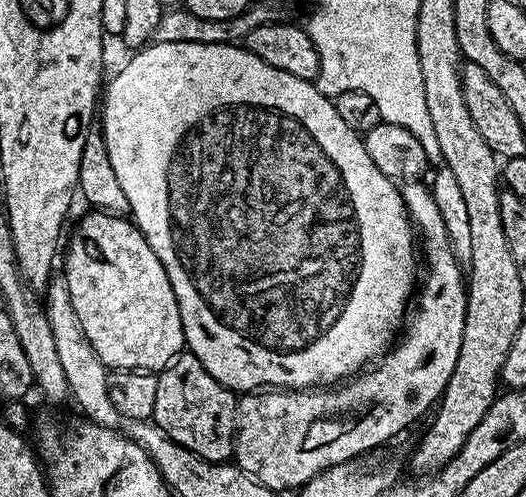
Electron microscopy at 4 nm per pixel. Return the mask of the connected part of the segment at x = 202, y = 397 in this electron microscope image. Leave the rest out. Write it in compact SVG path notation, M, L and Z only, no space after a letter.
M181 354L157 375L158 395L152 420L178 446L198 454L203 460L222 464L233 459L236 451L238 396L222 386L191 354Z

